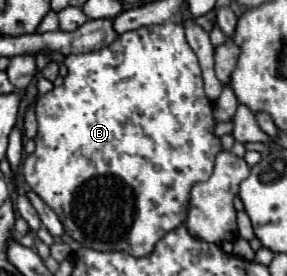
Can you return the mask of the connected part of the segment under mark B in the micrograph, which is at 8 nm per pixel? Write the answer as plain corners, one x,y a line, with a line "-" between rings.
164,22
156,26
144,26
138,30
130,30
120,34
118,42
112,42
106,46
106,50
96,50
94,54
70,54
70,58
64,60
68,74
62,82
62,86
52,88
50,92
42,94
36,102
36,118
38,118
38,134
34,138
36,150
26,156
22,162
22,174
28,182
30,190
34,190
62,220
64,218
64,232
80,242
86,248
100,250
100,252
112,252
112,250
124,250
136,258
152,254
156,242
164,238
170,230
178,228
188,218
188,202
190,202
190,190
198,182
206,182
214,168
214,158
218,152
222,152
220,138
214,134
214,118
212,118
212,102
204,94
202,74
198,66
198,58
188,46
184,38
184,26
180,22

